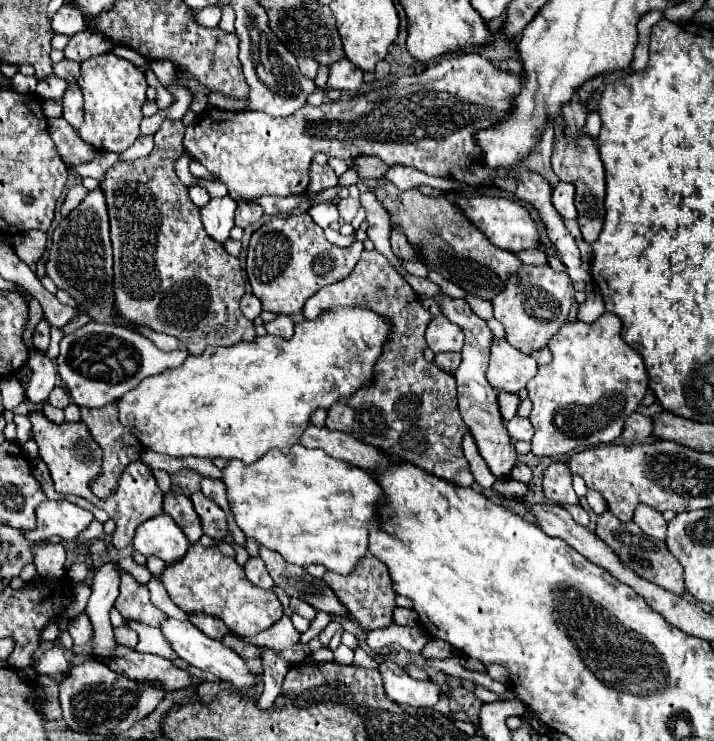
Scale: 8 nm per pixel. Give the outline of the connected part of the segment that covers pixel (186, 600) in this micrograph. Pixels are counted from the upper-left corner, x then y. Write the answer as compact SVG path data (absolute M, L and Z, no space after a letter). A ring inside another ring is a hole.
M191 544L185 558L169 568L163 574L163 586L183 612L203 612L225 622L229 632L239 636L255 636L271 628L283 616L283 606L273 592L257 588L251 584L243 572L243 566L235 558L221 554L217 546L203 548L201 544Z

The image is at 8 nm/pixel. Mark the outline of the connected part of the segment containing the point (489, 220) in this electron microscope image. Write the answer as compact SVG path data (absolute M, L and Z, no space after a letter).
M477 196L471 200L459 200L459 206L465 210L467 218L489 238L491 244L495 244L501 250L519 252L519 250L541 250L545 254L551 254L551 246L543 244L537 222L529 214L525 206L519 202L507 200L507 198L491 198L491 196Z

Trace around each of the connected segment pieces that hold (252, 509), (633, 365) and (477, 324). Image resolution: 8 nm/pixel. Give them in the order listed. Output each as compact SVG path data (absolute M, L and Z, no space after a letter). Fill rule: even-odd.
M303 444L291 446L289 454L283 454L279 448L269 450L255 464L231 460L229 466L223 468L223 482L227 486L235 522L245 536L269 550L279 552L287 562L303 568L309 564L323 564L331 572L349 576L353 568L369 554L369 532L381 528L377 506L383 500L383 492L377 480L357 466L349 466L347 462L331 458L323 450L311 450Z
M605 312L593 324L583 324L579 320L567 322L565 328L561 328L557 336L551 338L549 350L553 352L553 362L547 366L539 366L539 372L527 384L529 400L533 402L533 410L529 416L535 426L535 436L531 440L533 454L563 456L577 448L611 444L621 436L625 418L637 412L649 386L643 358L621 340L621 326L623 324L619 316Z
M441 296L437 298L437 302L443 308L443 314L457 326L461 326L463 334L465 334L465 346L463 346L463 360L461 366L455 372L455 380L457 380L457 390L459 390L459 412L463 422L469 426L469 432L479 448L479 454L483 456L483 460L487 462L487 466L491 468L491 472L499 478L509 476L511 468L517 462L517 452L515 446L509 438L509 432L505 428L505 420L499 412L499 402L497 396L499 392L487 382L485 378L485 368L489 364L489 344L493 340L493 334L487 326L487 322L483 318L479 318L467 300L453 300L449 296Z

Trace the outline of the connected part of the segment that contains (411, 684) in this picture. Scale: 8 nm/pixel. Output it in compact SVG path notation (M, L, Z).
M383 660L379 664L379 672L383 678L385 694L393 702L401 706L415 706L415 708L429 708L437 704L439 688L433 682L421 682L411 678L393 660Z

